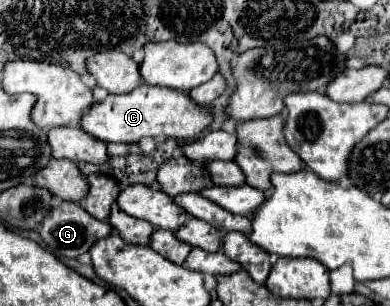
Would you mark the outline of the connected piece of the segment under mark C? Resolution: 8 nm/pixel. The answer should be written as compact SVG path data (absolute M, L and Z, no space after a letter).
M141 84L131 94L119 94L119 96L109 94L103 102L95 102L93 108L85 112L79 124L85 128L85 132L89 132L91 136L103 142L133 144L145 136L191 140L191 138L197 138L211 122L213 122L211 108L195 102L187 92Z

